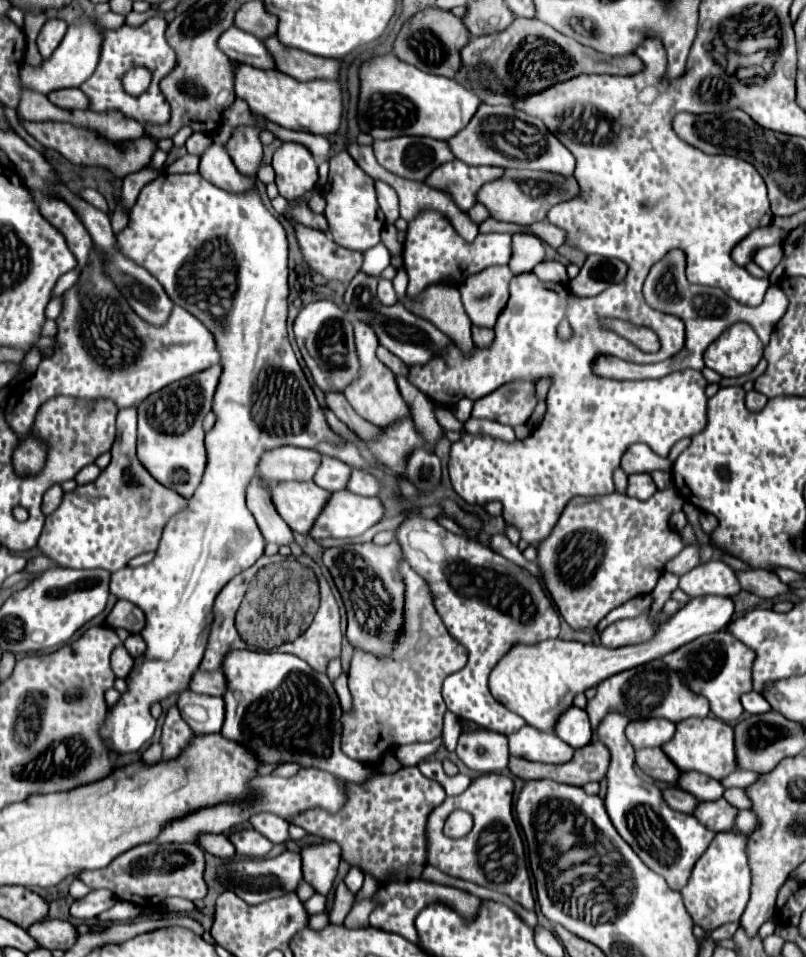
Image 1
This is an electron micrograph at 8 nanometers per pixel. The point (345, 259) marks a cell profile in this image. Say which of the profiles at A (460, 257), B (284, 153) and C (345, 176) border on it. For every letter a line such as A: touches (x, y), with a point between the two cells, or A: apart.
A: apart
B: touches (303, 194)
C: touches (346, 247)

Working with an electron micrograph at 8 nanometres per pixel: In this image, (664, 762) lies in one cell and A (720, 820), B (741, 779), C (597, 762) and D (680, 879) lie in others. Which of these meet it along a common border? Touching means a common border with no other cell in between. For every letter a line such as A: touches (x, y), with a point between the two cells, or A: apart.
A: apart
B: apart
C: apart
D: touches (634, 762)

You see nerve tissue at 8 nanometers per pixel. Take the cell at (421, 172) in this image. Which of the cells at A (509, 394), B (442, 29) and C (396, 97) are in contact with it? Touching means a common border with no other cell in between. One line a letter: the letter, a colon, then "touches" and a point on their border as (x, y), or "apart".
A: apart
B: apart
C: touches (410, 135)

